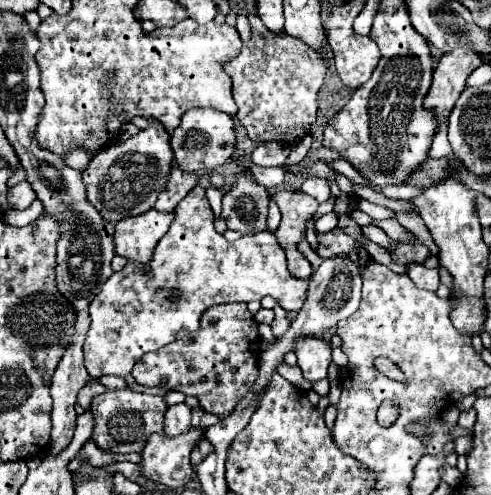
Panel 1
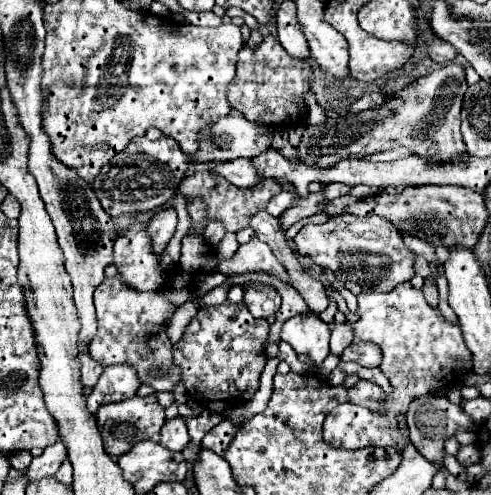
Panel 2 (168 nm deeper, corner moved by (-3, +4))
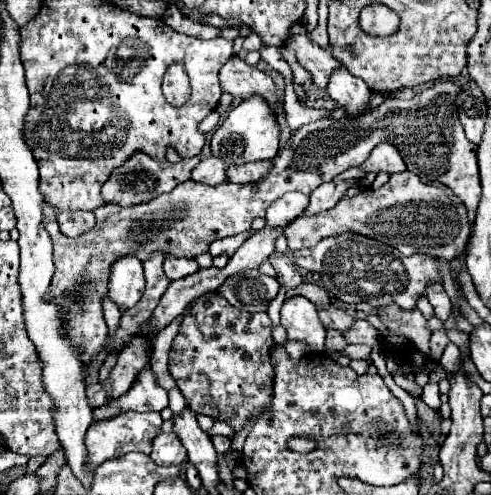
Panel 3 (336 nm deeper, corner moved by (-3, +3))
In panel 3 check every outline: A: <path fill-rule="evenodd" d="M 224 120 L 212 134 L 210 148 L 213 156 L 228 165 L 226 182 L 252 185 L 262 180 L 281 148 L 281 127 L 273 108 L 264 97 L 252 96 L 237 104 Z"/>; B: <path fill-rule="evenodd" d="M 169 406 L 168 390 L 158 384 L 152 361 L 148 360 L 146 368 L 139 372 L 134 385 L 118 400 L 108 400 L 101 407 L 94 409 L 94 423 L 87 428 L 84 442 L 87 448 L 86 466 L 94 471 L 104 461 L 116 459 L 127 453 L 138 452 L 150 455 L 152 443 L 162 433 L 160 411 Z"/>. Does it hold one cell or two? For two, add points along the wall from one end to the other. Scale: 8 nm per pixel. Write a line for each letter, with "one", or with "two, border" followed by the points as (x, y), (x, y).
A: two, border (271, 160), (255, 160), (240, 164), (230, 164), (228, 166)
B: two, border (158, 412), (154, 410), (120, 412), (115, 416), (94, 422)

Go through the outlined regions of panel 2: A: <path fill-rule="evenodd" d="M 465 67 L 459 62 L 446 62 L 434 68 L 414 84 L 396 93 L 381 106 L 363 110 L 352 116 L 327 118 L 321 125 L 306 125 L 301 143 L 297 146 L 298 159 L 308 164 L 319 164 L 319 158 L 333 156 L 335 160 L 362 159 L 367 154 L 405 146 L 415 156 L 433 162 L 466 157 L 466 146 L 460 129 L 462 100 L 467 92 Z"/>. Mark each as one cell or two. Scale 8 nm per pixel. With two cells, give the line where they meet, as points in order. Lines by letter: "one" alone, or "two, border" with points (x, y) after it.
A: one

